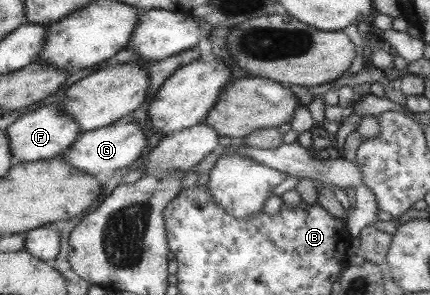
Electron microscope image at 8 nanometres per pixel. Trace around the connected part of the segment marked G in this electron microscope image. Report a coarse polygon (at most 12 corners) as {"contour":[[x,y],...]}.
{"contour":[[146,128],[81,131],[63,163],[103,183],[139,158]]}

